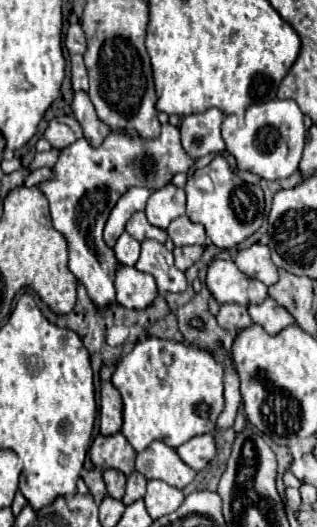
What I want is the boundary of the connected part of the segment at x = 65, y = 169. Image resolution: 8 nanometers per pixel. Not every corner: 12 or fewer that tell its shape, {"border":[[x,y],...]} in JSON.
{"border":[[180,132],[80,138],[40,184],[96,308],[120,268],[102,230],[132,184],[188,172]]}

